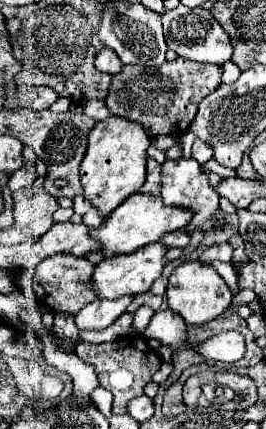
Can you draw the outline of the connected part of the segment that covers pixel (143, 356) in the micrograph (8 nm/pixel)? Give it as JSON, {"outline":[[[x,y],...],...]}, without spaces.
{"outline":[[[127,335],[117,341],[94,344],[98,346],[98,352],[111,357],[111,371],[97,373],[99,385],[113,393],[113,413],[125,413],[127,403],[139,395],[143,395],[143,387],[151,381],[153,373],[159,369],[161,359],[157,359],[155,351],[147,345],[147,341],[141,335]]]}

